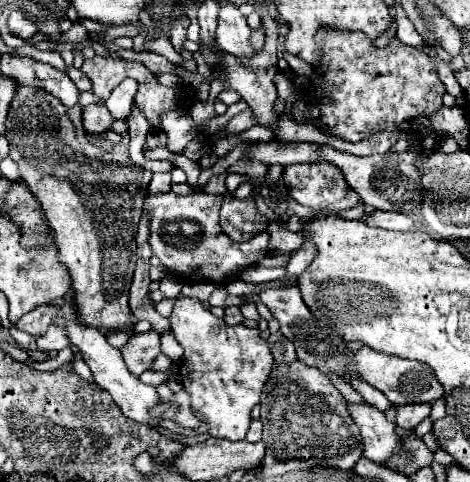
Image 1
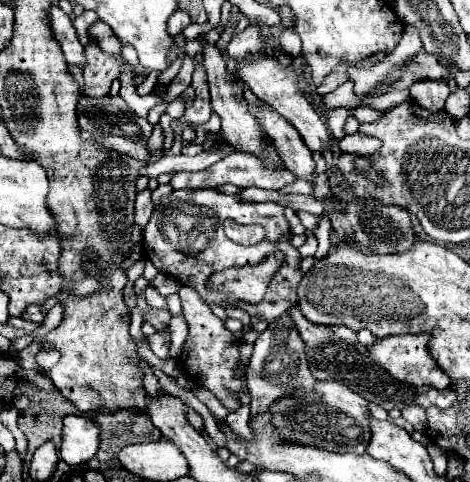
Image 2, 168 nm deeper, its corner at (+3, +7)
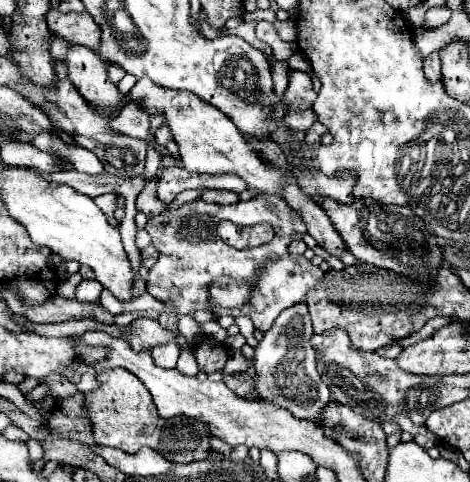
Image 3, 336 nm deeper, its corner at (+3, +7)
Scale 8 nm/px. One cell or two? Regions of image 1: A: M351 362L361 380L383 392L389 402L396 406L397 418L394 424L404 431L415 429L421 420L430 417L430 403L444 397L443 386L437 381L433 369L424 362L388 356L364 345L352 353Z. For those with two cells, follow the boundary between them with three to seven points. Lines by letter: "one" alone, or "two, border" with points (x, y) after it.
A: two, border (429, 403), (413, 402), (396, 406)

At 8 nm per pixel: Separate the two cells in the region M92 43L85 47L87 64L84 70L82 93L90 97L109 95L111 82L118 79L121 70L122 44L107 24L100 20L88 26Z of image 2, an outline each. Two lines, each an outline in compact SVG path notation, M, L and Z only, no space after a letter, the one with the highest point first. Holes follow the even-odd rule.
M96 20L96 22L88 26L87 31L92 43L96 44L97 48L101 49L101 52L106 53L108 56L121 55L123 45L117 40L112 28L109 28L107 24Z
M93 43L85 47L85 55L87 64L83 68L82 93L94 98L109 95L111 82L120 75L123 59L121 56L108 56Z

